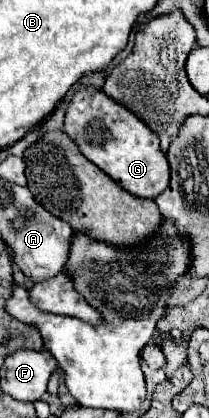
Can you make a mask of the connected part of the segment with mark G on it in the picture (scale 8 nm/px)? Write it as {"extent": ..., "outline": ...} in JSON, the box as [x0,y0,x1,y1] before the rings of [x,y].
{"extent":[64,85,168,199],"outline":[[[92,85],[76,89],[66,109],[64,131],[78,143],[82,155],[114,177],[118,185],[138,197],[156,199],[168,187],[168,161],[160,149],[160,139],[124,105],[110,99]]]}

